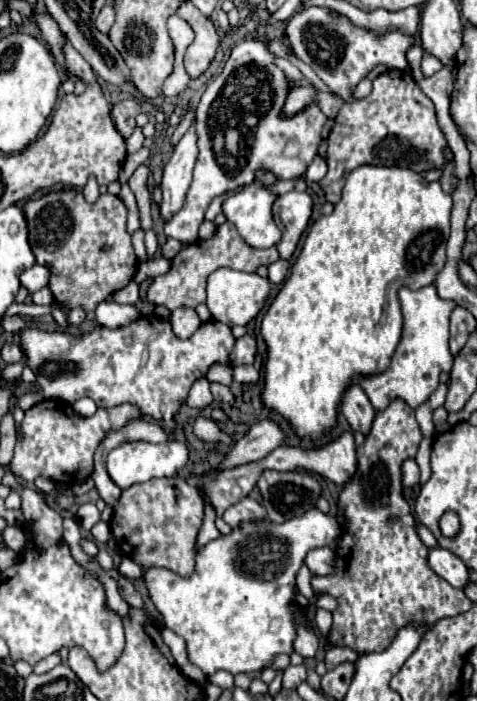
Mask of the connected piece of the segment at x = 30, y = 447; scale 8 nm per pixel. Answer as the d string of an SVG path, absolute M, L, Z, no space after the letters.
M42 400L26 410L22 422L24 438L18 440L14 448L10 472L28 484L32 484L38 476L46 476L52 482L68 486L80 484L92 474L92 456L104 432L110 428L120 428L132 418L140 418L140 412L132 404L98 408L92 418L82 418L72 410L70 404L64 404L62 400Z

